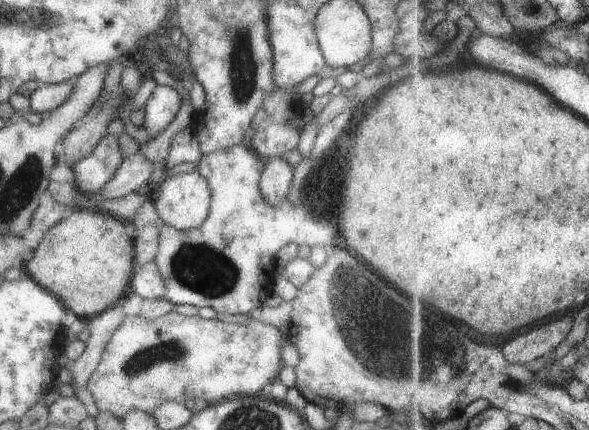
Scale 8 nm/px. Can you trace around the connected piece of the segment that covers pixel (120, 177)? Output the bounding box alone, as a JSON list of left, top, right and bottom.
[101,151,152,200]

